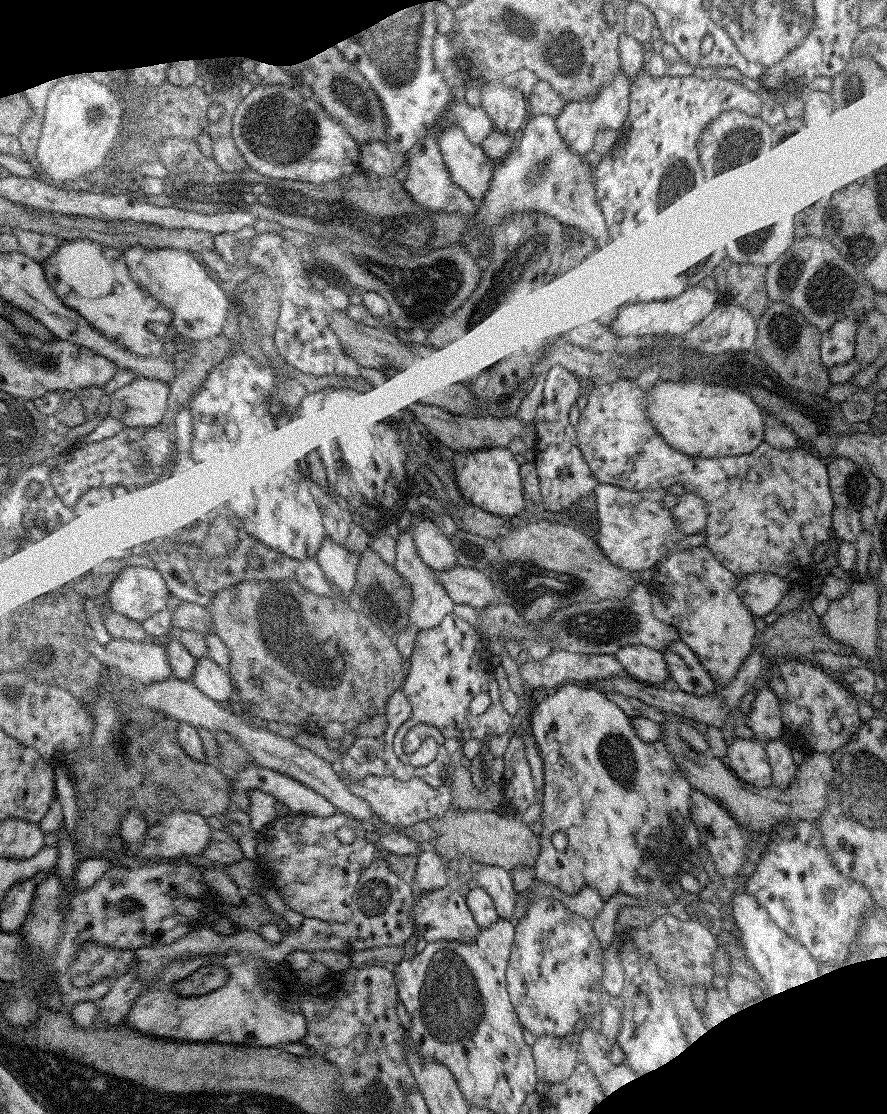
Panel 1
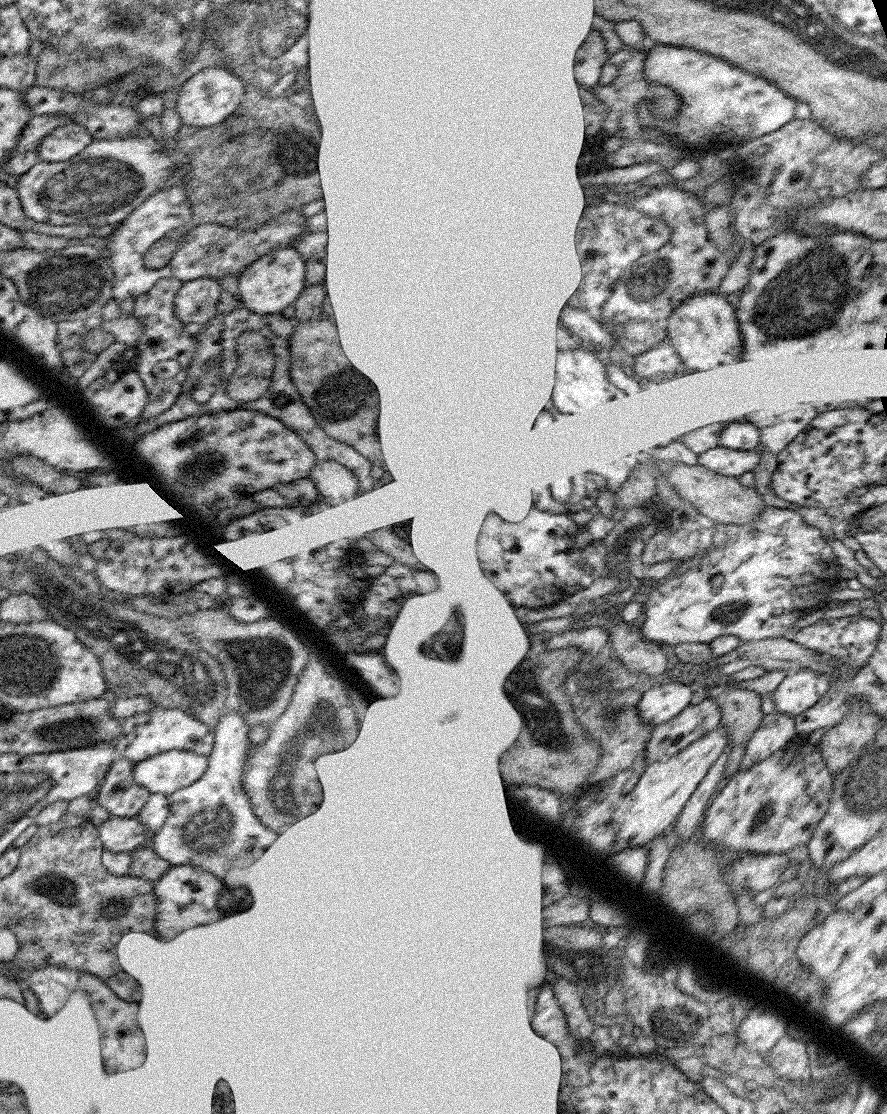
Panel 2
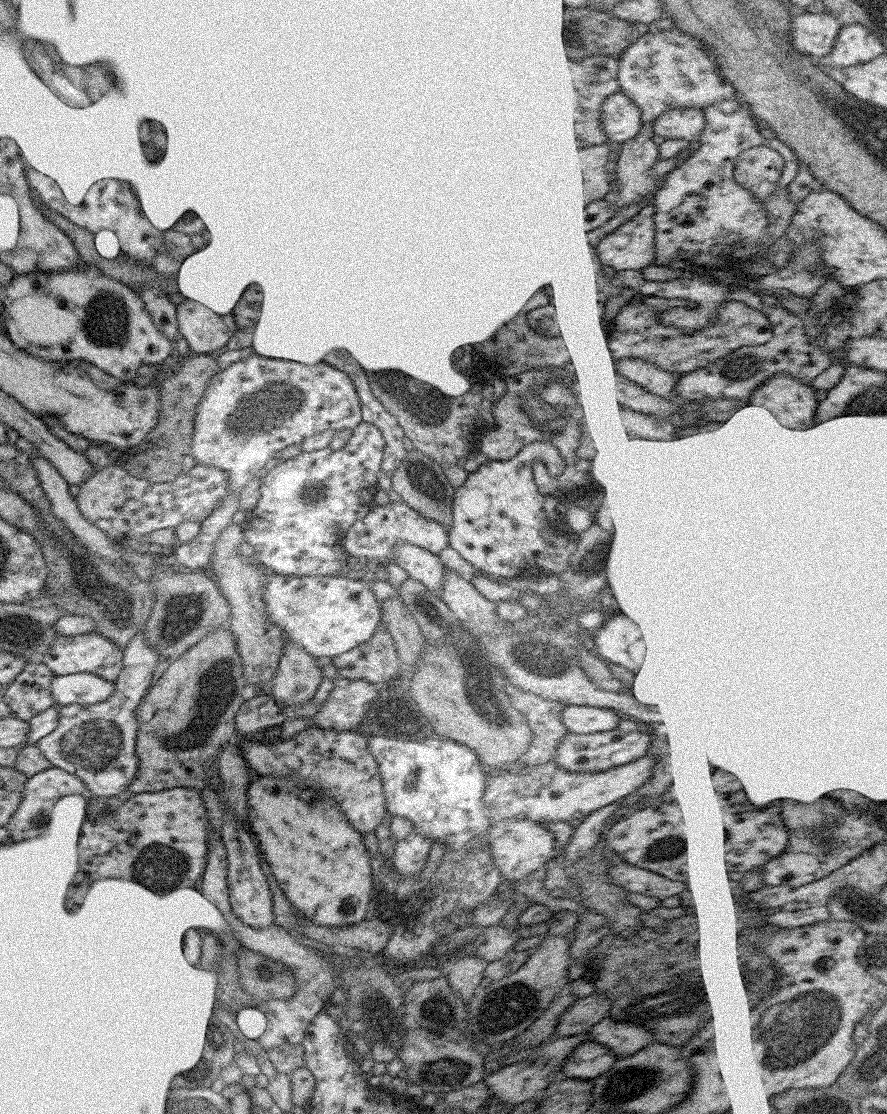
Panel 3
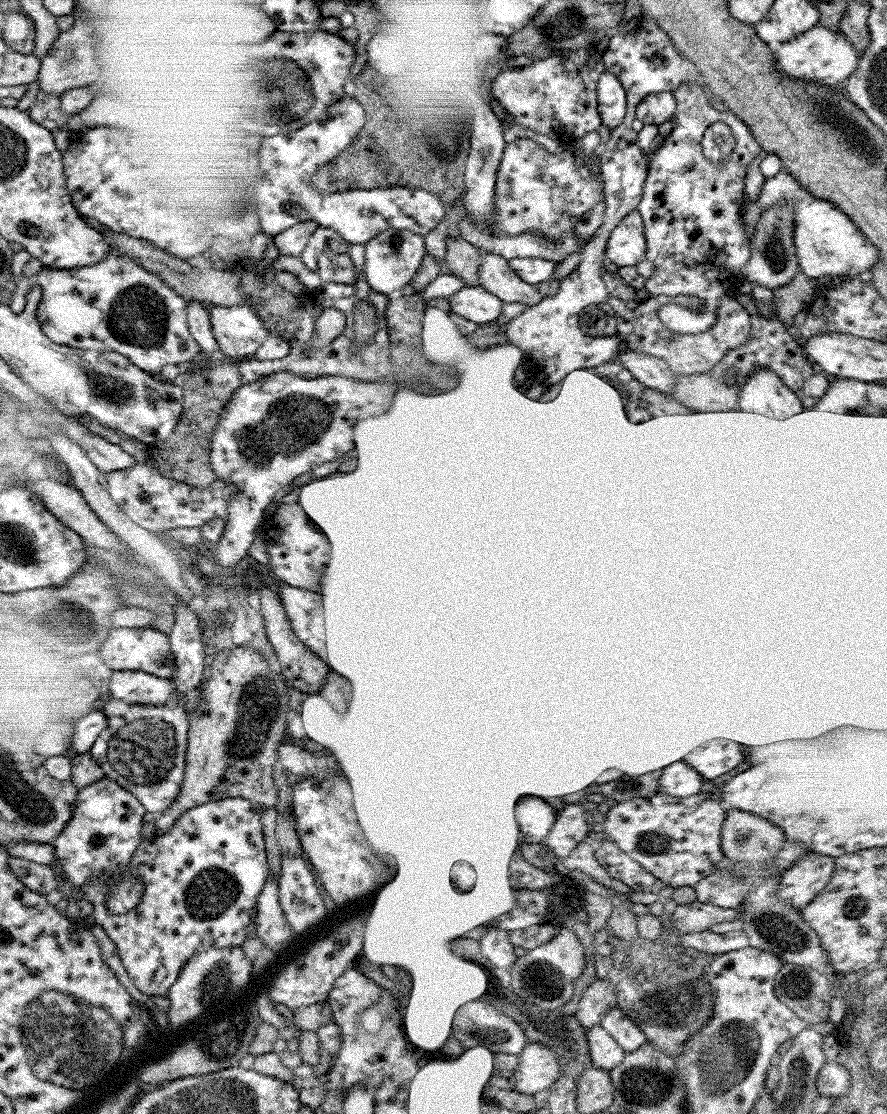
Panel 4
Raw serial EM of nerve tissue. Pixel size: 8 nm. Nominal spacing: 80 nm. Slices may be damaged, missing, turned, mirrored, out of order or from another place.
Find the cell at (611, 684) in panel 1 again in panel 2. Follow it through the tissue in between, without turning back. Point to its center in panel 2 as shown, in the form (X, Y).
(741, 709)

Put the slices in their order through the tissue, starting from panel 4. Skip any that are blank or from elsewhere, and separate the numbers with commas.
4, 3, 2, 1

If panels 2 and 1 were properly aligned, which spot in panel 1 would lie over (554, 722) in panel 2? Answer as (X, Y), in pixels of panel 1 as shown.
(574, 592)

